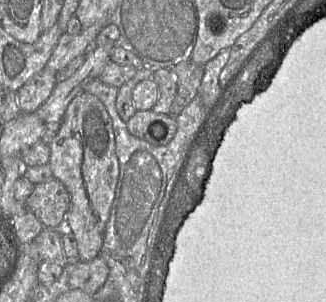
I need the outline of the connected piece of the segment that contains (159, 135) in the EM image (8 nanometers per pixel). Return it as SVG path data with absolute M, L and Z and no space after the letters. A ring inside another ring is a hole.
M141 110L126 122L128 131L135 137L152 145L165 145L172 140L177 130L176 116Z

